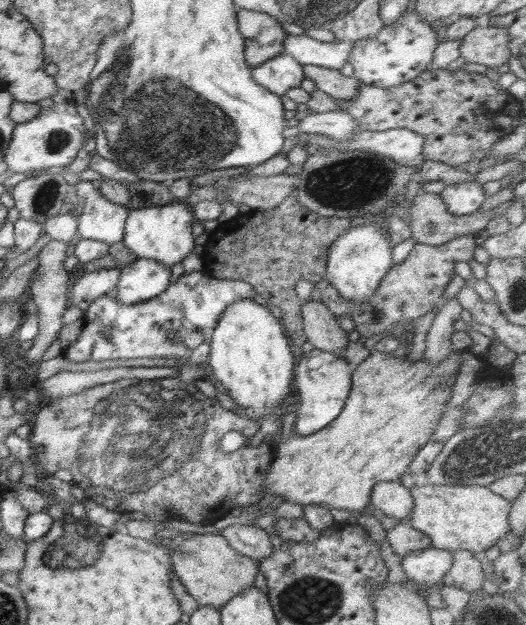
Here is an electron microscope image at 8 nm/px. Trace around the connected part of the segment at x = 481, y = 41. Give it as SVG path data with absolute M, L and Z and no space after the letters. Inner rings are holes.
M482 22L460 41L460 54L466 63L476 63L495 69L508 63L508 32Z

